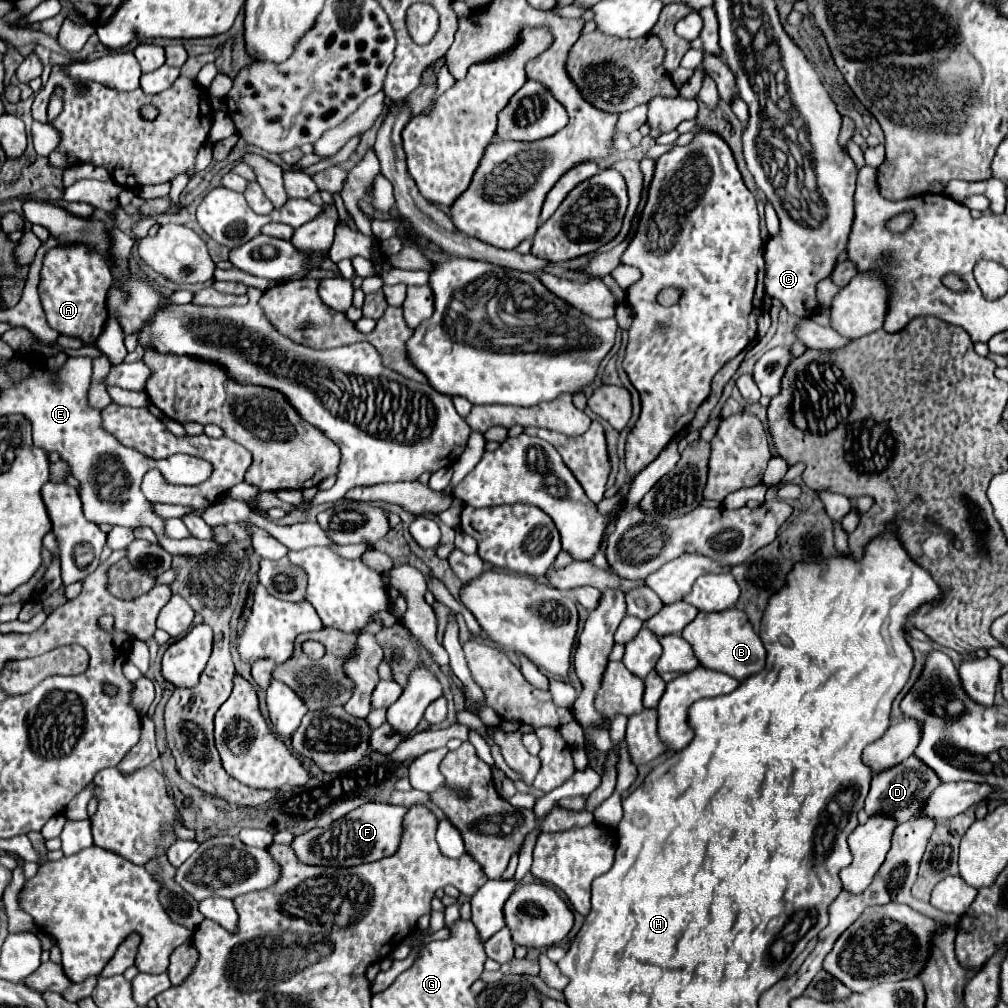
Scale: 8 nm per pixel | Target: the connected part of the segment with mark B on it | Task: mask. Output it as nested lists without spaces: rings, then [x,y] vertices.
[[[731,608],[723,612],[699,612],[697,620],[693,620],[681,636],[693,646],[695,656],[705,668],[715,668],[717,672],[727,672],[729,676],[737,680],[745,680],[751,674],[757,674],[763,670],[765,664],[765,648],[759,640],[757,632],[753,630],[749,618],[745,612]]]

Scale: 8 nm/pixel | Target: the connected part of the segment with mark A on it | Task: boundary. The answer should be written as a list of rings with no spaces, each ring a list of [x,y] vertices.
[[[83,244],[51,248],[43,258],[39,282],[39,296],[49,326],[61,332],[61,336],[79,338],[85,346],[97,346],[95,342],[107,322],[105,296],[111,280],[109,266],[95,250],[89,250]]]

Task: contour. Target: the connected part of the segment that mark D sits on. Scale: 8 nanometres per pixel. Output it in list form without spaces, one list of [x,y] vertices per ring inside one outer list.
[[[911,756],[905,762],[897,764],[895,768],[889,768],[889,770],[881,772],[879,776],[873,776],[871,790],[865,800],[865,810],[867,810],[867,814],[883,812],[883,814],[893,816],[899,822],[907,822],[919,814],[927,796],[933,792],[933,788],[939,786],[939,782],[941,780],[937,778],[937,774],[929,766],[925,766],[915,756]]]

